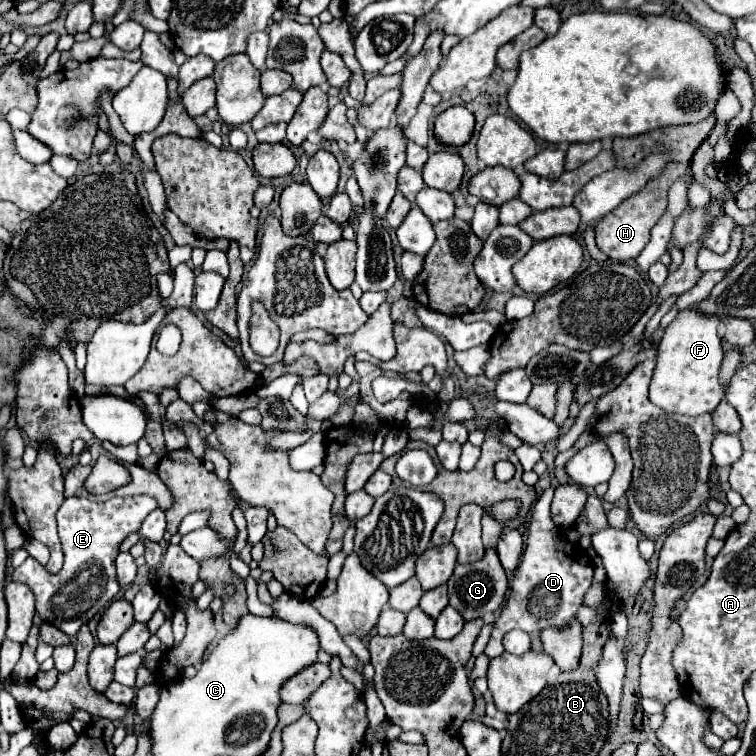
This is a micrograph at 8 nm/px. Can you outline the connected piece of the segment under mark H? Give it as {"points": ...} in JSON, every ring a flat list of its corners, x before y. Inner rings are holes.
{"points":[[681,162,669,164,665,168,663,176,651,180,645,186,645,190,627,198,619,208,615,208,615,212,611,212,603,220,599,220,595,226,595,240,597,240,599,250,605,252,611,260,619,260,619,262,629,262,629,260,637,258,639,252,643,250,643,246,649,242,651,228,657,224,657,220,663,216,663,212,667,208,669,186,675,182,675,178,685,174,685,170,687,170,687,164,681,164]]}

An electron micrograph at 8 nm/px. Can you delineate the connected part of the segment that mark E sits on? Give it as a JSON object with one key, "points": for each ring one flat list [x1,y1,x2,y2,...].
{"points":[[153,496,111,498,107,502,93,502,86,497,66,498,56,514,57,529,65,564,59,574,49,574,35,558,27,558,13,570,13,580,23,582,35,594,35,612,41,622,49,622,67,636,75,638,79,628,87,624,99,610,121,590,115,576,115,556,125,536,139,530,141,520,157,508]]}

